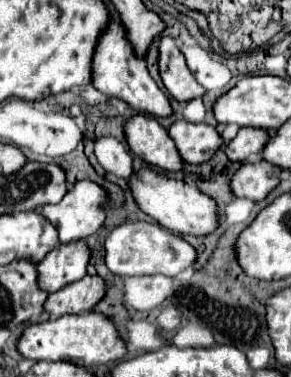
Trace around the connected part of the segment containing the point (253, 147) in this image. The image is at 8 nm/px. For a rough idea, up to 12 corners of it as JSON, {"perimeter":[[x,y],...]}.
{"perimeter":[[240,128],[224,152],[234,162],[260,154],[268,144],[262,128]]}

